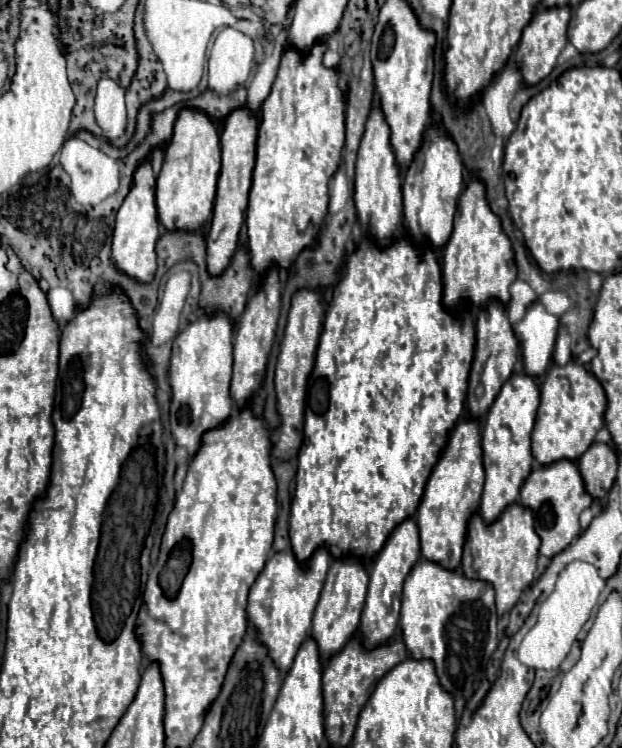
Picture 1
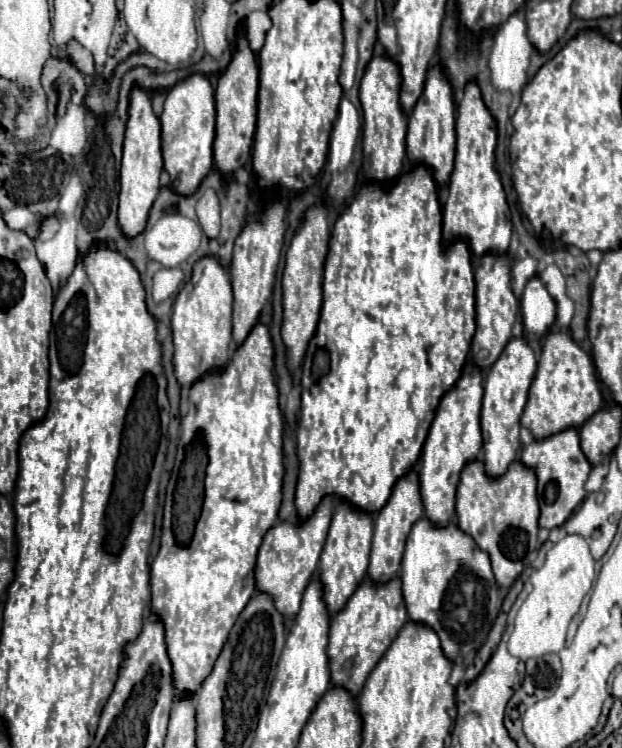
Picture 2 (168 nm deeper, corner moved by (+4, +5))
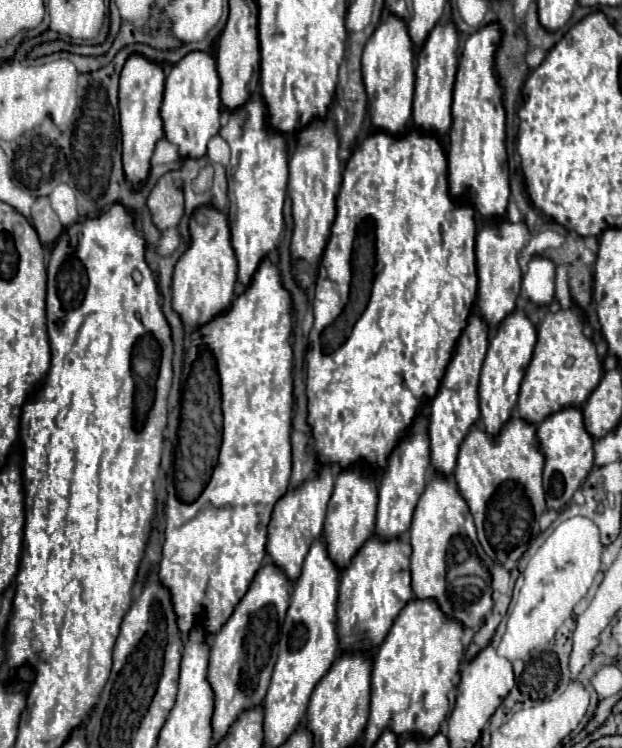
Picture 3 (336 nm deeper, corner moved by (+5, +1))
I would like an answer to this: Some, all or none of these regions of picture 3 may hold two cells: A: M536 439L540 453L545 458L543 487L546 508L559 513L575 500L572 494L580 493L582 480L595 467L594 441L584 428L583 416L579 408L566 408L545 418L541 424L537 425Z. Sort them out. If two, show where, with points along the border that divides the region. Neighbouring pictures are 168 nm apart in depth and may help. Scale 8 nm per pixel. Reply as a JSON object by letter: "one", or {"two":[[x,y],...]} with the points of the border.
{"A":"one"}

